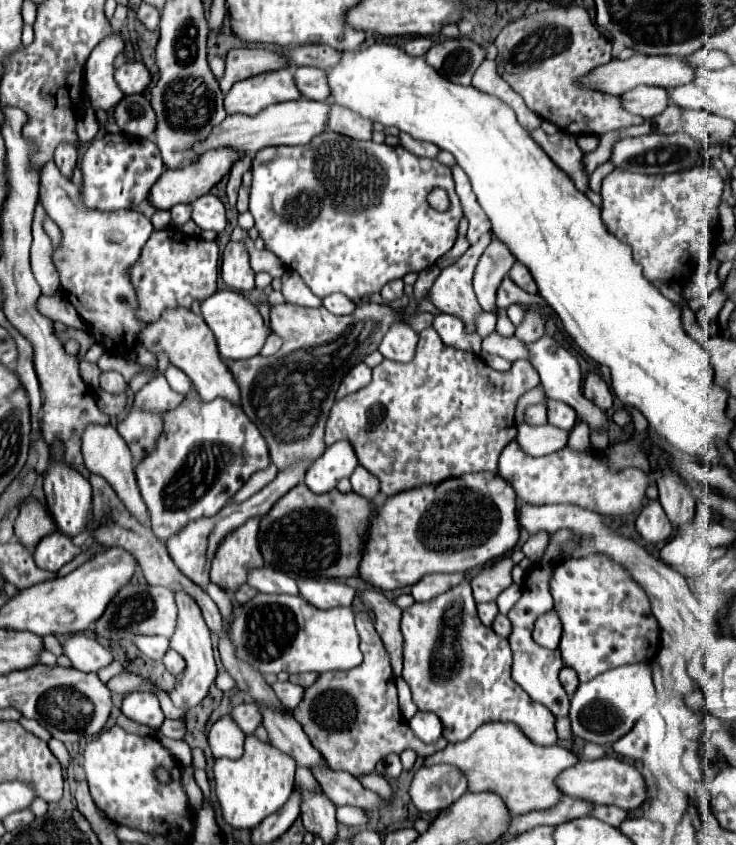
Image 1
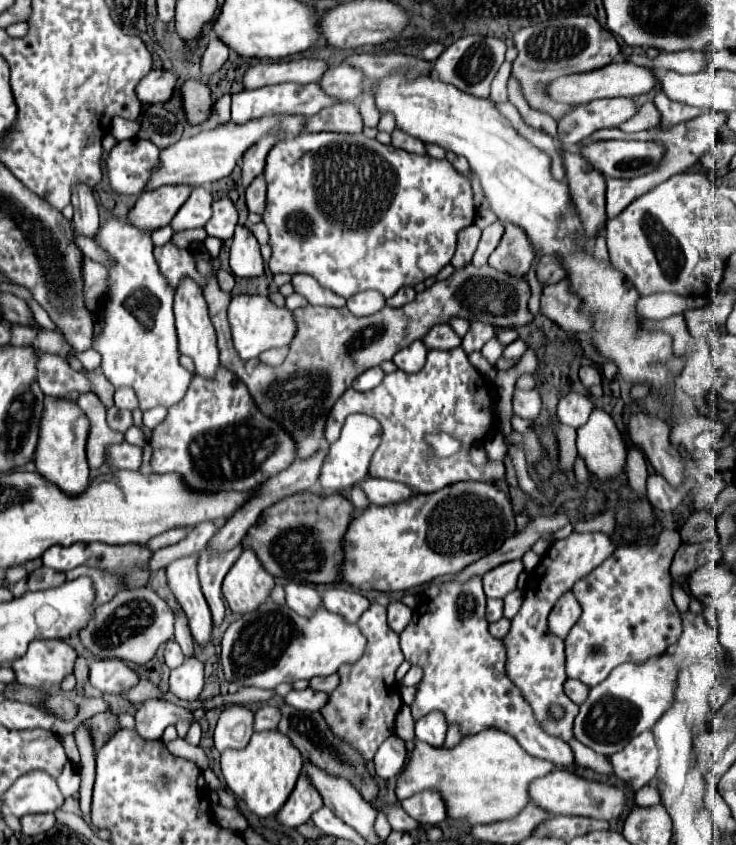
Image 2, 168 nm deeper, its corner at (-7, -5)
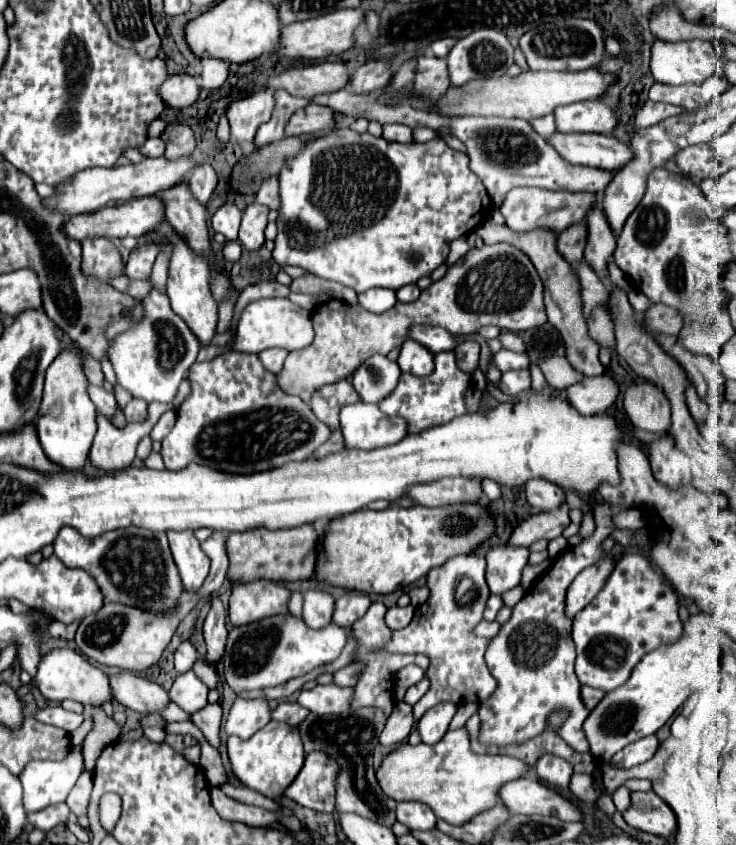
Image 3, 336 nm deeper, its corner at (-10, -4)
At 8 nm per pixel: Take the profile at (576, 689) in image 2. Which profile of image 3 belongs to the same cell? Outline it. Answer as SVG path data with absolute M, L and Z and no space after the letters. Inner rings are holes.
M581 687L581 697L583 697L583 703L585 707L591 711L593 707L597 707L597 703L603 699L603 691L599 689L593 689L593 687Z

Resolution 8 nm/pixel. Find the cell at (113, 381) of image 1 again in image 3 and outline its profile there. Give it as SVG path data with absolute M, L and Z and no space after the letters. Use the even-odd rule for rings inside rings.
M131 399L131 403L123 409L127 421L145 421L147 419L147 403L141 399Z

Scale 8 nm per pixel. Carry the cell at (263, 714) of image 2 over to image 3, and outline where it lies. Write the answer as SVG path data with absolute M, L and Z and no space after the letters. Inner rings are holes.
M283 701L273 709L273 719L277 721L285 721L289 725L299 725L301 721L305 721L309 715L309 709L303 709L299 703L289 703Z

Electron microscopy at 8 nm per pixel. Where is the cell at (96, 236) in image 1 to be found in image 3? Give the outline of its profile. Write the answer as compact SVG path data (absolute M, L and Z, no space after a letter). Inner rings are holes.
M153 289L151 295L143 299L143 305L145 317L141 325L135 325L129 333L123 333L113 341L109 361L117 373L119 385L123 385L133 397L145 399L147 403L169 403L175 399L185 373L195 363L201 345L187 323L173 313L167 295Z

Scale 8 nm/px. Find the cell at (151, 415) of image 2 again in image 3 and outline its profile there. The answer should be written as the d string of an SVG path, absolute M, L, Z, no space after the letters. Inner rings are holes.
M175 409L165 411L165 413L159 417L159 421L155 423L155 427L153 427L153 431L151 431L151 439L153 439L153 441L163 441L163 437L173 429L175 421L177 421L177 411L175 411Z

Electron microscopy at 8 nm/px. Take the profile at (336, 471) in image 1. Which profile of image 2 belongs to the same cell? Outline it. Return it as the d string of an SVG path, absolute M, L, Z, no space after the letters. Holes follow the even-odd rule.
M352 414L346 418L342 434L338 442L330 446L330 452L324 458L322 472L320 472L320 486L324 492L346 492L354 484L362 482L362 478L368 476L368 464L374 454L374 450L380 444L380 426L378 420L366 416L366 414Z

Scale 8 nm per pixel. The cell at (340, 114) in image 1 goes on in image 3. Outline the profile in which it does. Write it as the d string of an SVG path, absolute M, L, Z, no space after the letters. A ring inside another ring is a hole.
M311 103L305 109L297 109L287 125L285 125L285 135L303 135L303 133L315 133L325 129L327 125L331 125L333 119L333 111L325 105L317 105Z

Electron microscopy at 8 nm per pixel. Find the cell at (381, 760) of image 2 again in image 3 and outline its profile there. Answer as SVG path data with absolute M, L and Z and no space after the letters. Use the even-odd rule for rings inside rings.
M405 701L395 703L393 713L389 715L387 725L385 725L385 729L383 729L381 737L379 737L381 745L387 747L387 749L397 747L399 743L403 743L403 741L409 737L413 725L415 725L413 707L411 707L409 703L405 703Z

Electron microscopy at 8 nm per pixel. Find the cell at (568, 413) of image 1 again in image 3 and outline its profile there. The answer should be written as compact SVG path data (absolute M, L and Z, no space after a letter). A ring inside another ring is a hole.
M609 373L591 375L571 385L565 395L581 415L599 415L617 401L619 383Z

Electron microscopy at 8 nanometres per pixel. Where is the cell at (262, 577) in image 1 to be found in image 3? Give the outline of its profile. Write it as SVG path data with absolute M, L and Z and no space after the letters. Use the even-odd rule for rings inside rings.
M319 589L305 591L303 593L305 603L303 603L303 621L313 627L313 629L323 629L329 625L333 619L333 609L335 609L335 599Z

